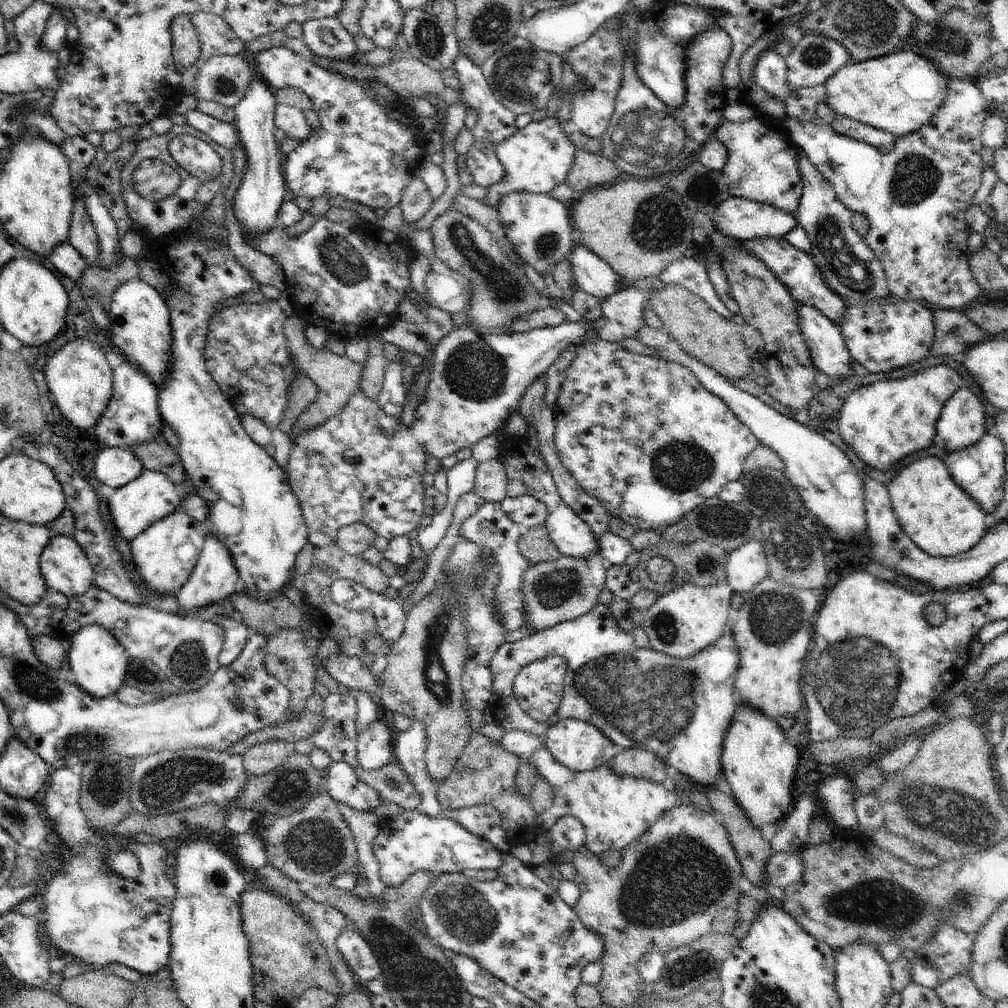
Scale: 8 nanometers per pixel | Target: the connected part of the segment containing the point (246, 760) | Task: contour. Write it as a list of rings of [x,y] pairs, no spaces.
[[[266,741],[251,746],[243,754],[243,765],[248,778],[262,776],[278,768],[291,753],[285,741]]]

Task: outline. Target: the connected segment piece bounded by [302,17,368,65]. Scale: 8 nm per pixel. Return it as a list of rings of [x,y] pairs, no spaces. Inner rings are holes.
[[[337,18],[310,19],[303,24],[302,39],[316,56],[354,65],[368,65],[354,58],[364,50],[358,48],[356,38],[342,26]]]

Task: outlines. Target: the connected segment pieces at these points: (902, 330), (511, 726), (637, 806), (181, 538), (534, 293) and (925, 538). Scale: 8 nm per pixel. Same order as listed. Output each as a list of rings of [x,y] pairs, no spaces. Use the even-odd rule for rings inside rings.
[[[918,301],[849,303],[846,320],[839,326],[845,348],[853,360],[872,374],[888,373],[916,364],[928,356],[933,343],[933,312]]]
[[[597,603],[590,612],[578,618],[544,628],[530,637],[502,644],[494,652],[491,660],[493,690],[488,710],[494,714],[495,722],[506,732],[519,730],[544,738],[550,728],[554,728],[559,720],[566,718],[593,724],[608,740],[619,747],[622,746],[622,734],[646,748],[650,744],[660,744],[656,756],[667,764],[671,772],[688,777],[698,789],[716,787],[722,770],[722,744],[726,740],[726,732],[730,730],[734,713],[738,711],[734,682],[739,668],[740,653],[734,638],[733,633],[728,631],[716,644],[710,644],[696,656],[676,659],[649,647],[636,647],[631,631],[624,631],[624,628],[618,626],[618,620],[614,620],[614,616],[610,614],[609,606]],[[548,656],[566,658],[568,668],[560,708],[548,722],[541,723],[532,720],[518,706],[512,684],[516,674],[524,666]]]
[[[546,748],[537,750],[529,761],[537,775],[553,786],[555,796],[550,808],[534,818],[537,834],[549,832],[557,820],[572,815],[584,825],[585,845],[595,855],[604,851],[623,851],[664,812],[683,801],[679,794],[668,792],[662,783],[614,774],[610,762],[588,772],[574,772],[558,762]]]
[[[176,510],[129,542],[132,562],[136,564],[136,572],[146,582],[148,590],[164,596],[176,595],[198,564],[207,533],[208,530],[203,528],[201,522],[185,512]]]
[[[452,207],[446,208],[446,212],[442,212],[432,222],[430,230],[433,232],[436,258],[470,280],[472,294],[467,314],[472,318],[473,328],[506,328],[516,318],[549,306],[549,300],[543,297],[526,277],[524,267],[514,264],[502,252],[500,244],[492,238],[492,234],[476,219]]]
[[[930,456],[916,460],[902,468],[887,487],[902,530],[930,556],[948,558],[964,554],[982,540],[988,528],[988,515],[954,484],[943,460]]]

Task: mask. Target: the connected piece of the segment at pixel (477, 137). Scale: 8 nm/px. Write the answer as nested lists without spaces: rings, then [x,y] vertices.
[[[458,54],[458,58],[454,60],[452,67],[459,75],[460,89],[464,101],[479,114],[478,120],[471,130],[474,140],[472,148],[467,154],[467,168],[472,173],[472,184],[484,186],[488,189],[489,186],[496,184],[496,182],[504,176],[504,165],[499,161],[500,158],[496,156],[497,140],[500,137],[509,136],[518,132],[515,123],[517,115],[510,112],[508,108],[504,108],[504,106],[494,98],[494,94],[492,94],[490,86],[488,86],[484,78],[484,74],[482,74],[481,67],[474,64],[470,58],[466,58],[464,54]]]

